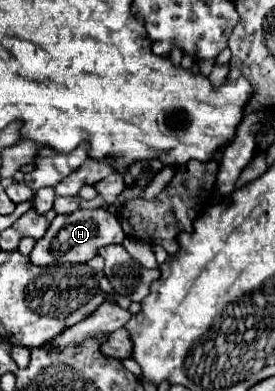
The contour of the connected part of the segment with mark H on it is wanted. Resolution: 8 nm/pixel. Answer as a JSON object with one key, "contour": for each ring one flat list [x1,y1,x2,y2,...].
{"contour":[[77,209,69,215,57,215,51,221,47,233,35,243,29,259,31,263,41,267,53,263,87,263,103,245,123,243,123,239,125,233,121,229,121,223,109,209]]}

